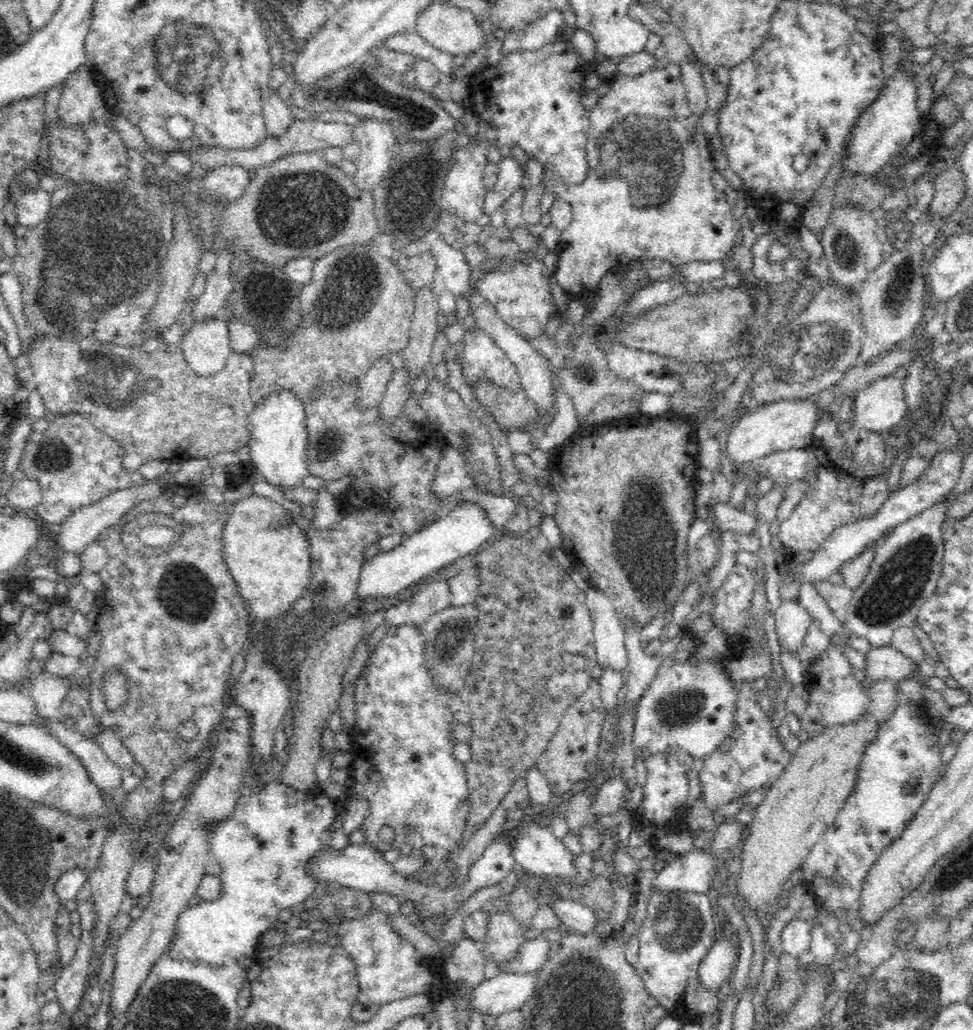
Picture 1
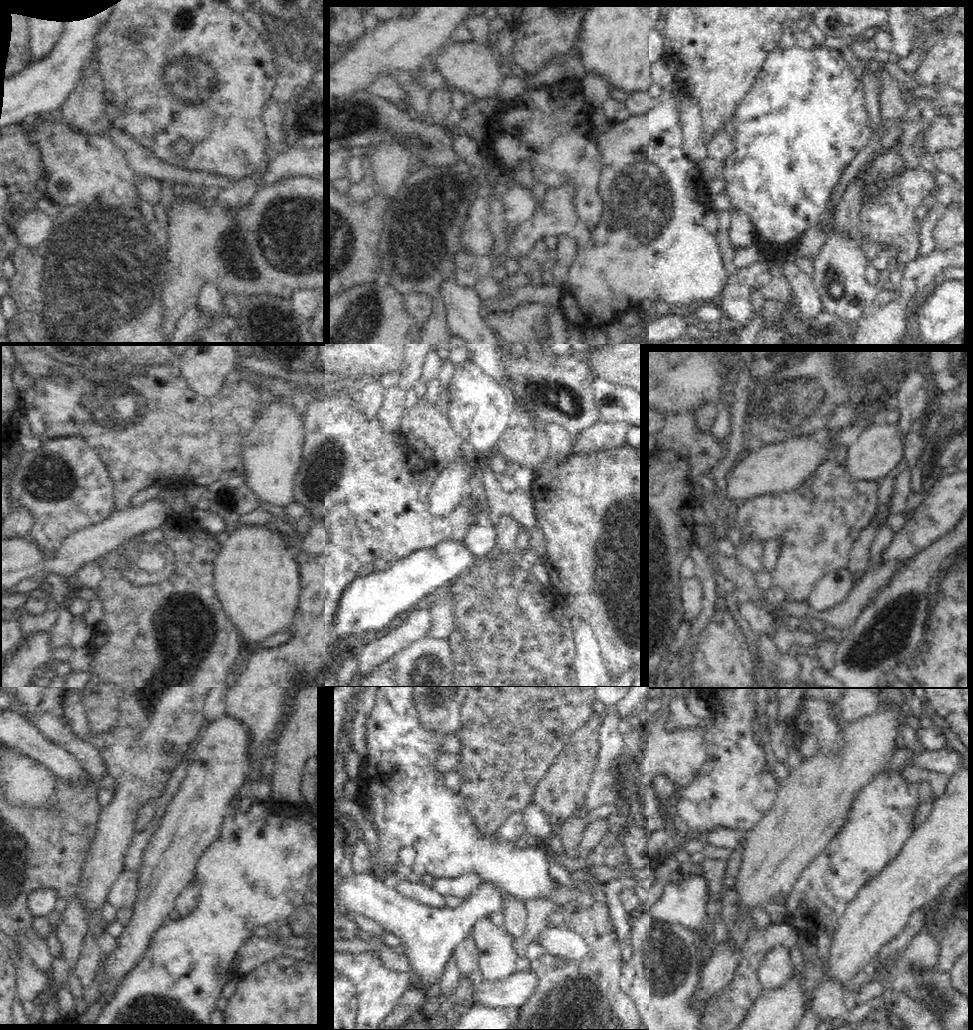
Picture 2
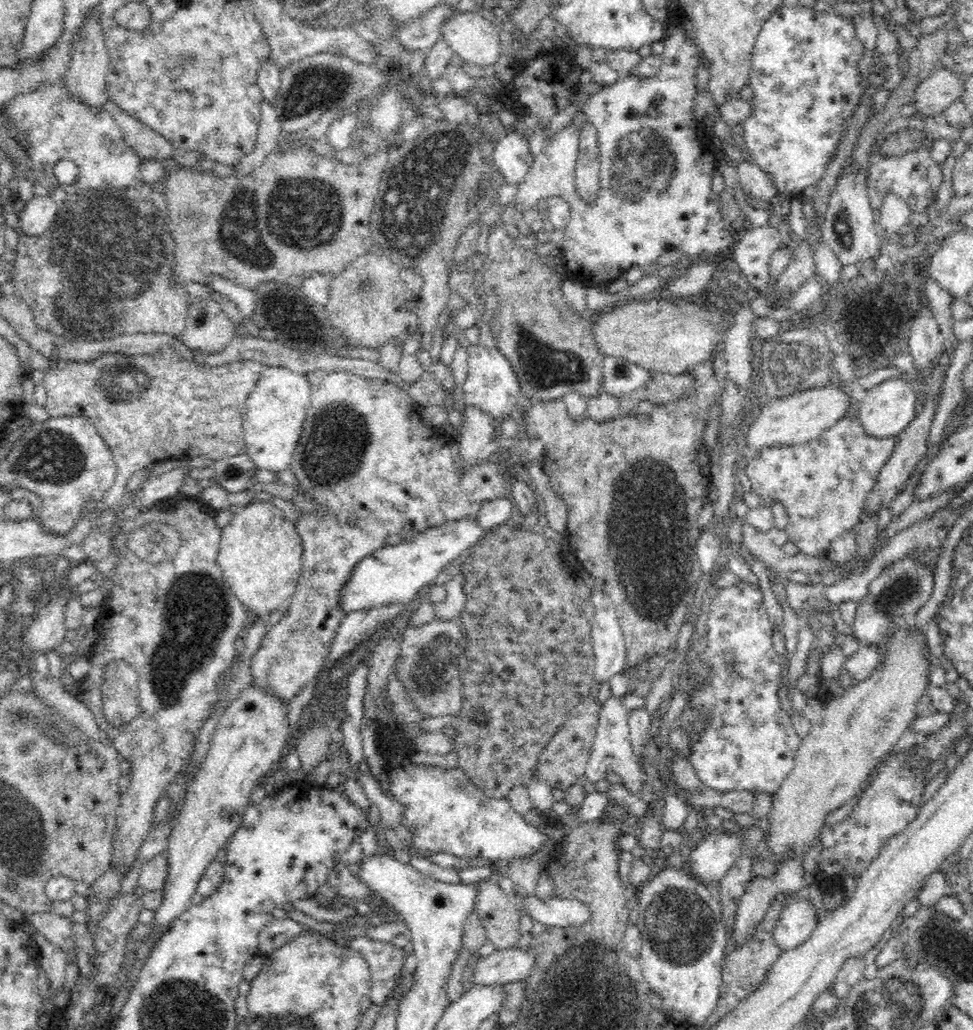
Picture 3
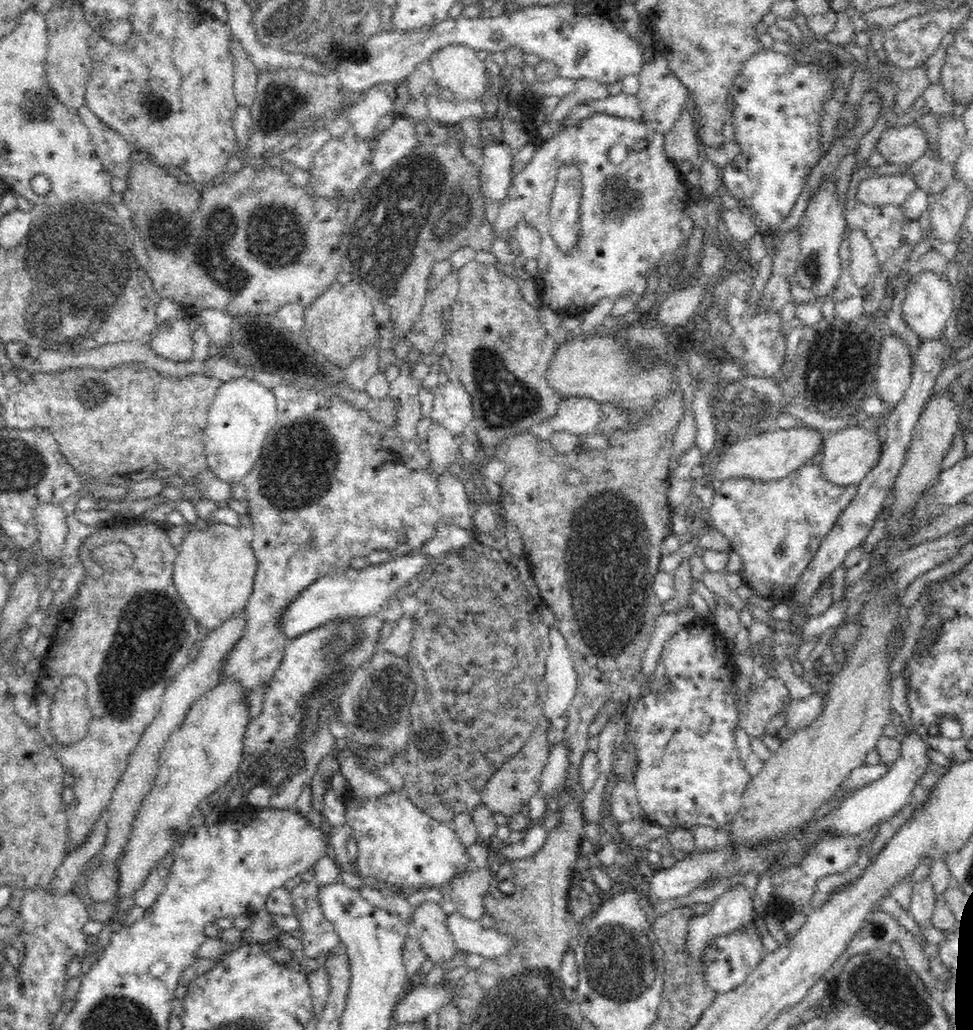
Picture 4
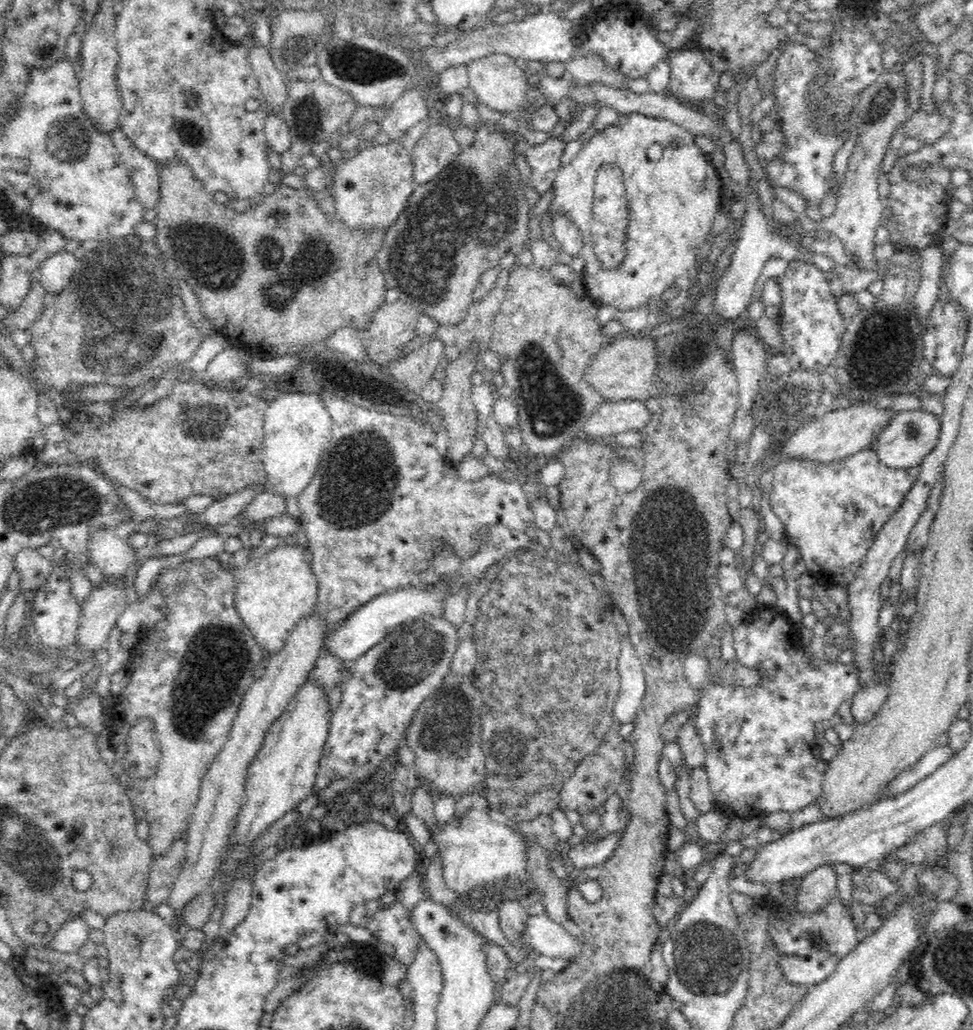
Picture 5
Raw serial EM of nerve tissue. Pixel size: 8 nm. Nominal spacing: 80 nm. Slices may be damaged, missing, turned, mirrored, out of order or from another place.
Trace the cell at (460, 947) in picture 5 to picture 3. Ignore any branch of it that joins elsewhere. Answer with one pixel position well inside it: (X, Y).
(435, 912)

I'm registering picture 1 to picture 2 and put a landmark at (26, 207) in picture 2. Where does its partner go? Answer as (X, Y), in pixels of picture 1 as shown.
(26, 190)

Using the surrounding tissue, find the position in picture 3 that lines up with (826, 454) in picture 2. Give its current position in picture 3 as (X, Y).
(836, 409)

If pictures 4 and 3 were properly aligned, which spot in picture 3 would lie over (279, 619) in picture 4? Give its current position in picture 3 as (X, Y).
(326, 599)

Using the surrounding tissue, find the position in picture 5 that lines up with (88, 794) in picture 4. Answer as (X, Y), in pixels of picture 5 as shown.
(165, 824)

